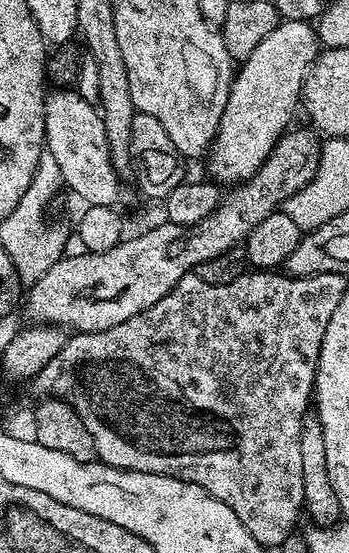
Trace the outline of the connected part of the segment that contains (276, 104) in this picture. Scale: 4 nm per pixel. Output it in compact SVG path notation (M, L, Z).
M286 20L280 21L277 28L273 28L273 32L269 32L269 36L265 36L265 40L261 40L261 44L257 44L257 48L253 48L253 52L248 58L242 59L241 65L236 69L235 79L231 82L231 91L229 92L229 100L225 104L225 112L221 116L221 124L219 125L219 135L216 136L212 142L212 148L205 156L205 163L207 162L207 170L212 179L216 183L222 184L227 188L234 188L253 177L261 168L261 164L271 155L275 145L278 144L279 139L283 137L285 131L292 125L291 117L295 114L296 108L300 105L301 95L303 93L303 82L306 79L308 70L314 65L315 59L320 55L321 47L319 44L319 35L316 27L310 21L305 22L289 22Z

